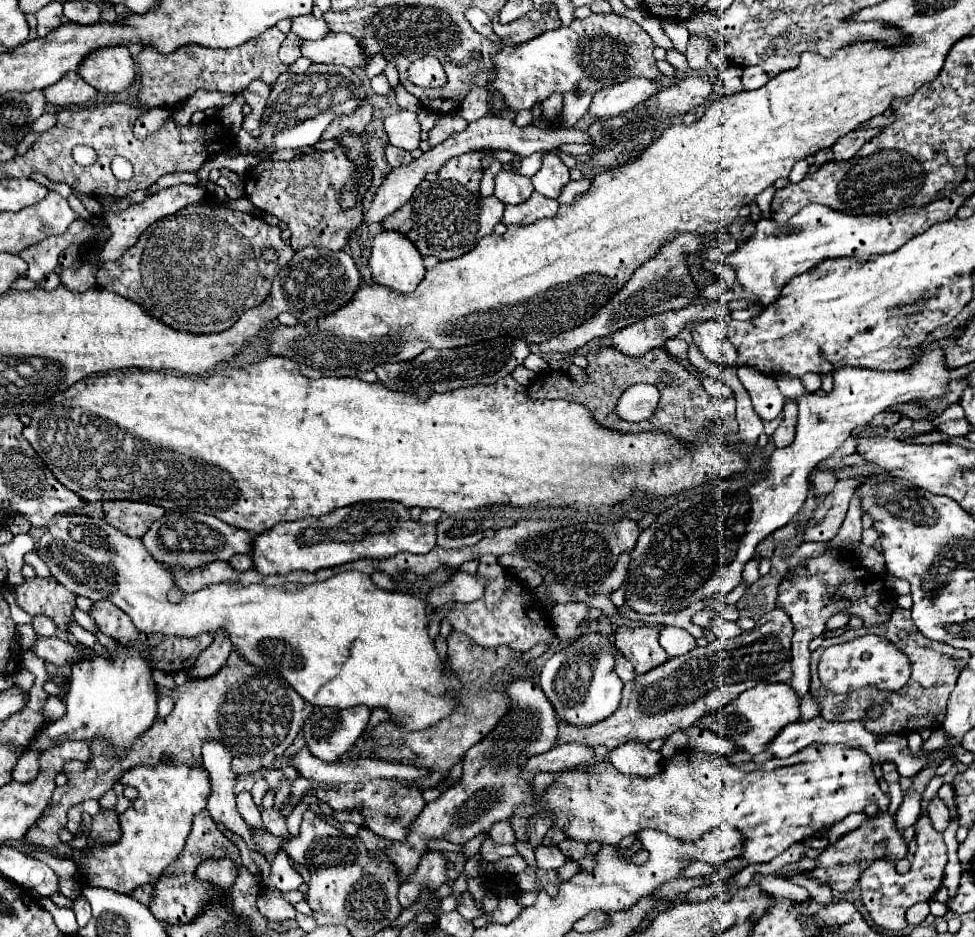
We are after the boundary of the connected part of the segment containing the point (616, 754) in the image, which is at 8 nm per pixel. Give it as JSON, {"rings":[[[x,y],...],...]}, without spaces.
{"rings":[[[634,741],[610,751],[610,763],[630,777],[654,777],[664,767],[664,759],[658,751],[650,751],[644,743]]]}

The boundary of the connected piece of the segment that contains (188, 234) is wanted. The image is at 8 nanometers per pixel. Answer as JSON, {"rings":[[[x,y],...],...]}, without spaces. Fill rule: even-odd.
{"rings":[[[196,203],[152,223],[140,241],[118,261],[104,263],[104,267],[98,269],[96,285],[140,303],[146,313],[174,329],[190,333],[220,333],[230,329],[244,311],[260,305],[268,297],[272,277],[276,277],[280,267],[286,267],[292,255],[294,249],[280,239],[280,227],[272,227],[264,219],[258,219],[250,213],[212,209],[204,203]],[[264,249],[274,249],[278,253],[278,261],[264,261]]]}

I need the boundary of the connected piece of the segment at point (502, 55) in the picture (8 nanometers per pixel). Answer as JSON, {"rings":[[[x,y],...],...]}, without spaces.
{"rings":[[[590,15],[586,19],[574,19],[570,27],[542,33],[532,41],[516,47],[504,47],[494,55],[496,79],[486,87],[476,87],[468,93],[468,99],[460,105],[460,115],[470,123],[488,115],[488,99],[492,91],[498,91],[510,111],[530,109],[536,101],[544,101],[552,93],[566,93],[572,89],[586,89],[596,93],[616,81],[628,77],[662,79],[652,55],[654,43],[650,35],[632,19],[620,15]]]}

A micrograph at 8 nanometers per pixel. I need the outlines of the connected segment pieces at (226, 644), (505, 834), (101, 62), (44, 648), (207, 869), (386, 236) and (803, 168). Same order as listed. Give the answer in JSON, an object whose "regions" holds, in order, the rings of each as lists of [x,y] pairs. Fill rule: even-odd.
{"regions":[[[[216,631],[214,643],[196,659],[194,667],[188,671],[188,677],[212,677],[220,669],[232,651],[232,641],[224,631]]],[[[510,819],[494,823],[494,825],[490,827],[490,839],[492,839],[494,843],[498,843],[498,845],[504,845],[504,843],[514,845],[514,843],[516,843],[516,837],[514,837],[514,829],[512,829],[512,825],[510,825]]],[[[126,45],[98,49],[84,59],[80,75],[100,93],[122,93],[134,83],[134,59]]],[[[38,637],[32,645],[32,651],[54,665],[66,665],[78,661],[82,655],[88,655],[88,649],[78,649],[66,641],[60,641],[58,637]]],[[[224,857],[224,859],[210,859],[210,861],[204,861],[196,873],[202,881],[210,881],[212,885],[216,885],[218,889],[222,891],[228,891],[230,885],[234,883],[238,871],[232,863],[230,857]]],[[[382,231],[374,237],[372,251],[370,251],[370,269],[372,269],[374,281],[378,285],[386,285],[386,287],[392,287],[394,291],[402,291],[402,293],[414,291],[426,273],[424,257],[416,249],[416,245],[398,231]]],[[[801,160],[794,165],[788,179],[791,183],[798,183],[803,180],[808,172],[809,164],[806,160]]]]}

